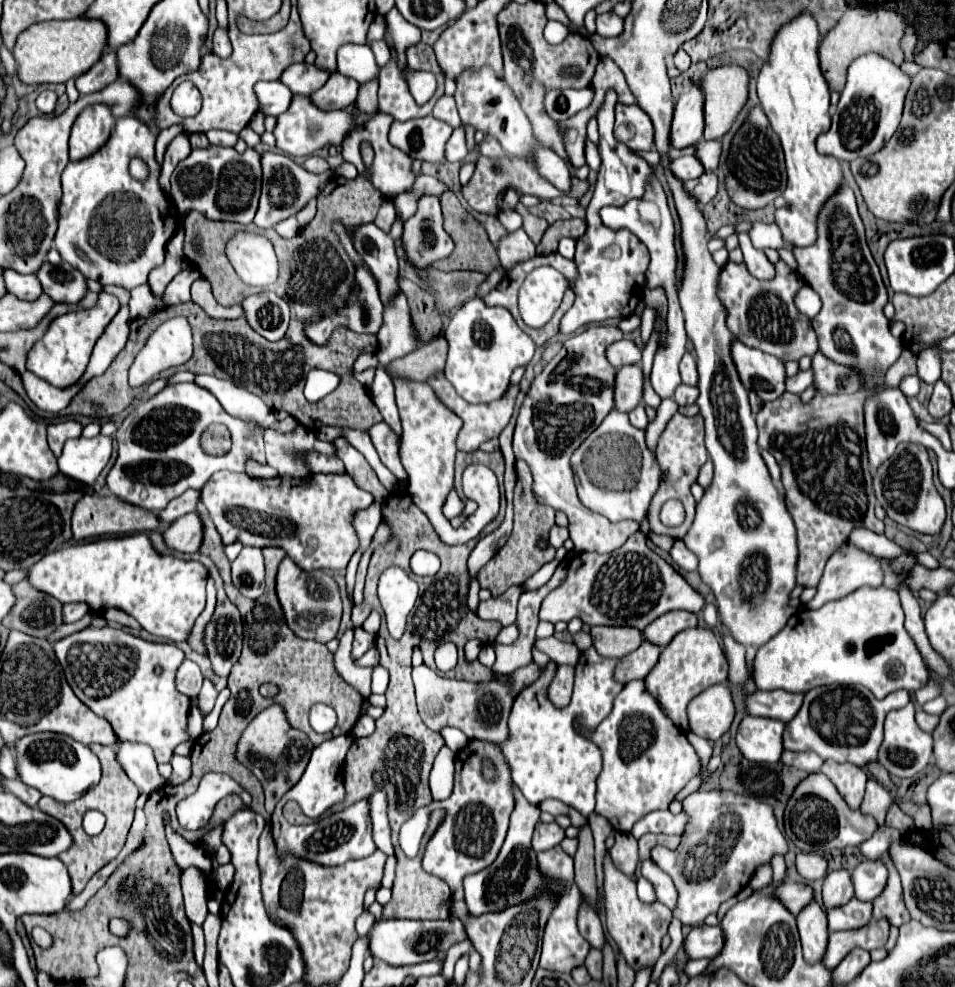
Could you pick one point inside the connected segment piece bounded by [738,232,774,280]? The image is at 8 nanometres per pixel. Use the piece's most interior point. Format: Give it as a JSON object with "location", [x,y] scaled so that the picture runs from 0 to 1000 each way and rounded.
{"location":[794,267]}

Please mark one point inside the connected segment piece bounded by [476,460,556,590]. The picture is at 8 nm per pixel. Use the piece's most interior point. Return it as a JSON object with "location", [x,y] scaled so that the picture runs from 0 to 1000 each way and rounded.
{"location":[545,564]}

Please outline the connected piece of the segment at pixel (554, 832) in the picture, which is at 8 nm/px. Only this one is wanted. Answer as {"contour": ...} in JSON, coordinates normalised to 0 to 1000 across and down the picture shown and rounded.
{"contour":[[[563,833],[563,835],[561,835],[559,849],[557,849],[557,859],[561,859],[561,863],[565,863],[565,861],[574,861],[574,859],[584,857],[591,849],[593,849],[591,839],[584,837],[582,833],[578,833],[578,835]]]}

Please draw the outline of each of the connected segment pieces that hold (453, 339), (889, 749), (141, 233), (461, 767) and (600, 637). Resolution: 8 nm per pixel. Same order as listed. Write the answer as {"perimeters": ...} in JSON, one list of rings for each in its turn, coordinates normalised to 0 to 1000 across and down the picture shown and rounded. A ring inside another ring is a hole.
{"perimeters":[[[[503,302],[490,304],[471,324],[465,342],[469,344],[469,365],[467,365],[467,383],[473,387],[477,397],[494,407],[515,407],[526,403],[534,389],[534,381],[540,371],[551,371],[559,357],[561,349],[553,342],[536,322],[536,318],[517,310],[511,312]]],[[[953,711],[951,715],[942,717],[942,719],[934,719],[930,721],[928,725],[928,732],[926,732],[926,752],[921,756],[921,762],[919,762],[919,772],[934,784],[934,786],[940,786],[940,788],[955,788],[957,784],[965,782],[974,768],[976,768],[976,758],[978,758],[978,752],[976,752],[976,744],[970,744],[968,740],[963,740],[963,736],[959,734],[959,721],[957,713]]],[[[138,118],[126,120],[117,132],[113,146],[109,146],[105,154],[84,164],[73,164],[65,174],[63,223],[61,223],[61,235],[57,241],[59,253],[63,255],[65,263],[75,267],[80,274],[88,276],[88,280],[92,280],[94,284],[103,284],[109,290],[119,288],[119,290],[138,294],[147,288],[153,288],[157,274],[172,265],[174,247],[182,239],[186,231],[186,223],[188,223],[184,209],[168,190],[165,180],[168,180],[168,168],[163,164],[161,134]],[[140,158],[147,158],[157,168],[157,178],[153,184],[138,182],[138,178],[134,176],[134,164]],[[82,253],[88,255],[92,263],[82,259]]],[[[492,750],[488,758],[484,758],[477,764],[475,802],[469,811],[459,813],[457,819],[467,819],[469,827],[446,857],[442,879],[448,886],[461,888],[471,898],[473,912],[482,914],[486,912],[486,898],[484,898],[486,888],[503,883],[519,871],[526,853],[530,849],[532,829],[538,819],[534,802],[534,782],[532,776],[528,774],[528,766],[524,766],[524,758],[515,752]],[[507,770],[513,770],[515,778],[519,780],[519,786],[515,790],[509,790],[505,784]]],[[[622,634],[618,642],[624,659],[635,667],[651,667],[674,650],[672,640],[660,634]]]]}

